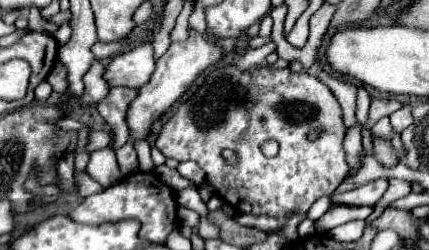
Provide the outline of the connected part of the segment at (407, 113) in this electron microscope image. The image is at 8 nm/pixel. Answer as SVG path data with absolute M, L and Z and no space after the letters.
M404 105L402 109L398 109L398 111L394 111L392 115L390 115L390 123L392 123L392 127L400 133L402 129L406 129L410 123L412 123L412 105Z

